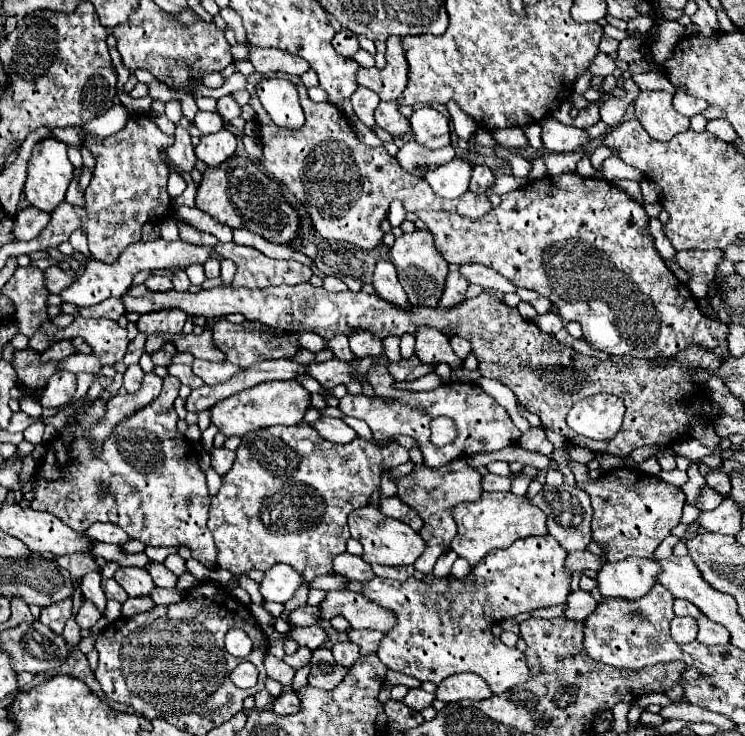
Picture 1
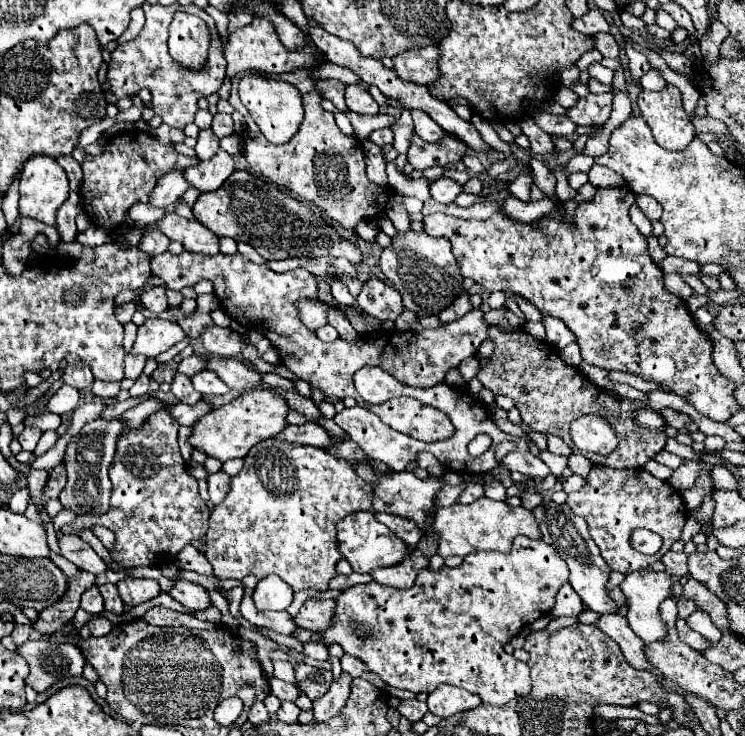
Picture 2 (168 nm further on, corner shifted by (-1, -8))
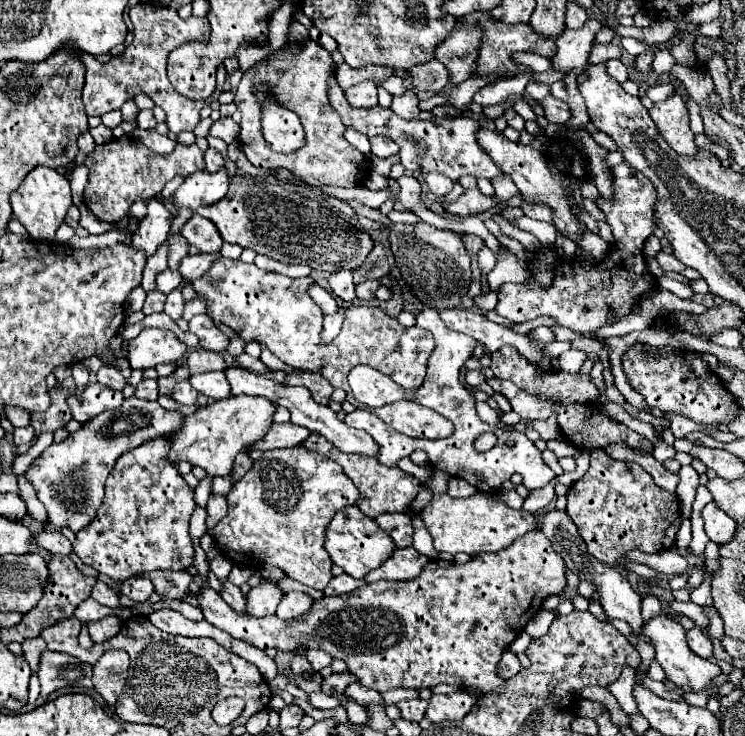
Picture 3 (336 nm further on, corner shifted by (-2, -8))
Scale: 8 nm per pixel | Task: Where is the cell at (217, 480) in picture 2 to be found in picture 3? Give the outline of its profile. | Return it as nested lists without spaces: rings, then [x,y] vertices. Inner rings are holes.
[[[212,494],[208,500],[208,520],[206,520],[208,528],[214,526],[224,516],[226,516],[226,496]]]

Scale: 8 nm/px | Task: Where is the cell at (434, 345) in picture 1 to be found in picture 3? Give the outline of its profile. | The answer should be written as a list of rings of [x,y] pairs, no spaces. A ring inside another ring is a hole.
[[[366,280],[366,282],[362,282],[362,284],[356,286],[356,296],[360,300],[374,300],[378,288],[380,288],[378,280]]]

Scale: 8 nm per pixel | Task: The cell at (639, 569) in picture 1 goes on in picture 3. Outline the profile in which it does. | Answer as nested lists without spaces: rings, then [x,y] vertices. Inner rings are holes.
[[[658,614],[650,620],[644,622],[642,628],[644,636],[650,640],[650,646],[656,650],[656,660],[660,662],[660,666],[666,672],[666,678],[672,680],[682,692],[690,692],[690,690],[700,690],[706,686],[712,686],[712,678],[720,674],[720,666],[714,662],[708,662],[704,658],[698,658],[686,644],[686,632],[682,628],[682,624],[678,624],[674,618],[666,616],[666,614]]]

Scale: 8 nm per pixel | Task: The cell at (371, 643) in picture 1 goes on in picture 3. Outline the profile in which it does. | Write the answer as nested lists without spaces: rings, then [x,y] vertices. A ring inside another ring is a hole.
[[[332,672],[328,678],[324,678],[322,692],[324,694],[328,694],[330,690],[340,690],[342,692],[352,682],[358,682],[358,676],[354,676],[352,672]]]

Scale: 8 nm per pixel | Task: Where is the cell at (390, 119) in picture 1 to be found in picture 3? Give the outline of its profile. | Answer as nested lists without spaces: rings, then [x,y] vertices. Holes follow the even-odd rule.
[[[372,136],[370,144],[372,144],[372,154],[374,156],[386,158],[386,156],[398,154],[398,144],[394,144],[394,140],[388,138],[388,136]]]

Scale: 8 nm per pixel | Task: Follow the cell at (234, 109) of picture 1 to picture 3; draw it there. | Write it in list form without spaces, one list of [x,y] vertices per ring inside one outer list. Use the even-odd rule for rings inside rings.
[[[220,118],[212,124],[210,136],[222,138],[226,144],[236,144],[238,142],[238,130],[240,130],[240,126],[232,118]]]

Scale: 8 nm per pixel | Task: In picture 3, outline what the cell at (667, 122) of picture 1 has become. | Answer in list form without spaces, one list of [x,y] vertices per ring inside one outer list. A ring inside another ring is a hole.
[[[670,94],[664,102],[650,108],[650,116],[660,130],[660,136],[678,154],[696,154],[694,132],[688,126],[688,110],[680,94]]]

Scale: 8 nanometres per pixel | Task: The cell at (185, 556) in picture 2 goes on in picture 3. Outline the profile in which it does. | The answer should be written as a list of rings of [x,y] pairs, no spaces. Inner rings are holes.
[[[218,554],[212,562],[210,562],[210,570],[216,574],[216,578],[226,578],[228,572],[232,570],[230,560],[224,554]]]

